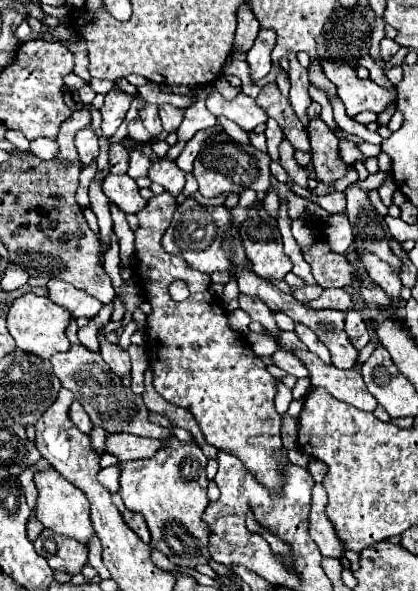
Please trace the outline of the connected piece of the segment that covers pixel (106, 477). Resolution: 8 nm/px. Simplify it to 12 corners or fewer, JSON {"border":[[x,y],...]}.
{"border":[[120,464],[98,472],[100,484],[118,492]]}

